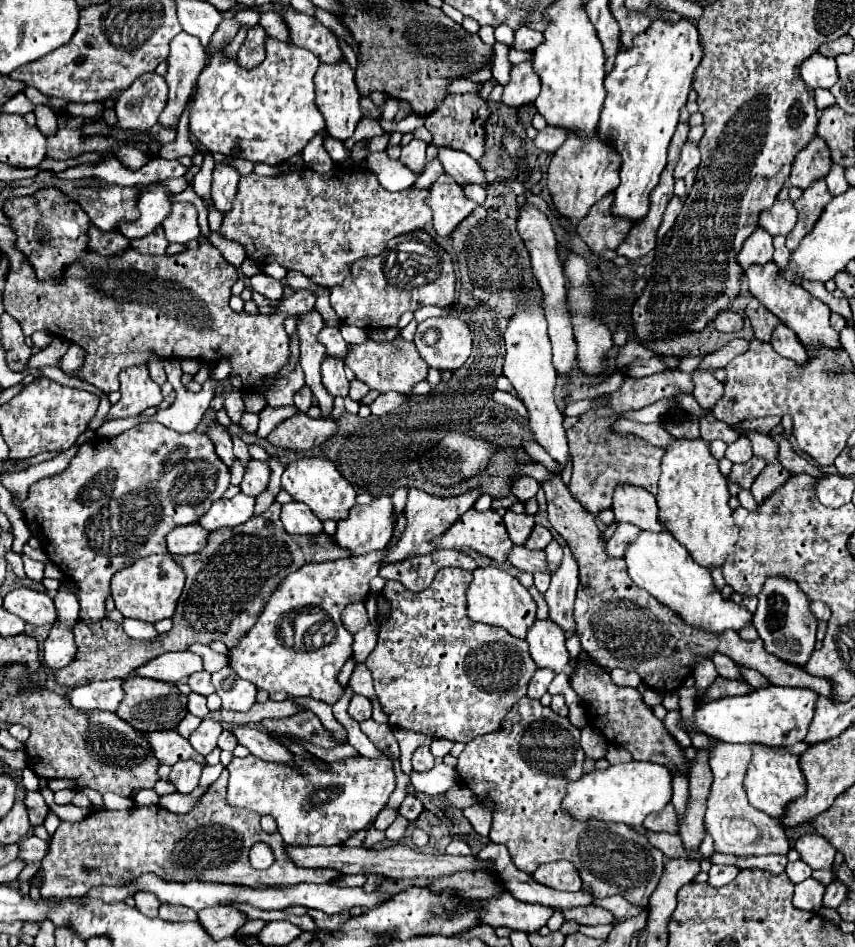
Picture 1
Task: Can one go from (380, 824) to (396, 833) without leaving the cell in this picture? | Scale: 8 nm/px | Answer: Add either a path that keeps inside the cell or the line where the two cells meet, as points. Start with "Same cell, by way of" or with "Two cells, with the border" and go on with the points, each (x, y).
Two cells, with the border (385, 832), (387, 830), (387, 827), (389, 827), (389, 825), (391, 825), (391, 823), (395, 821), (397, 815), (399, 814)

